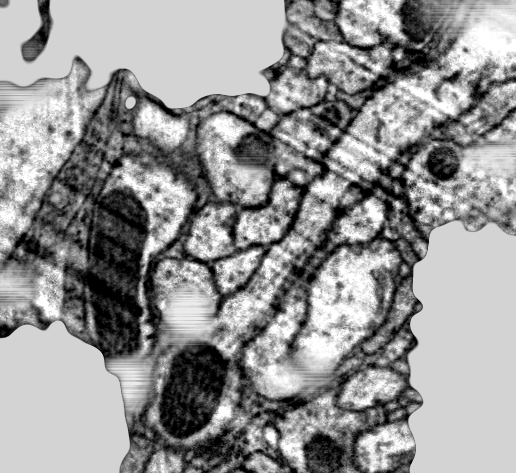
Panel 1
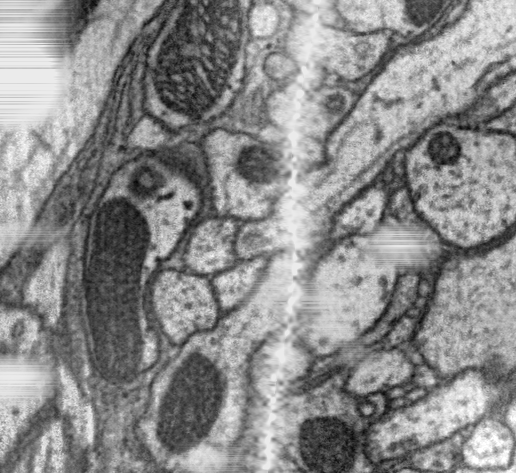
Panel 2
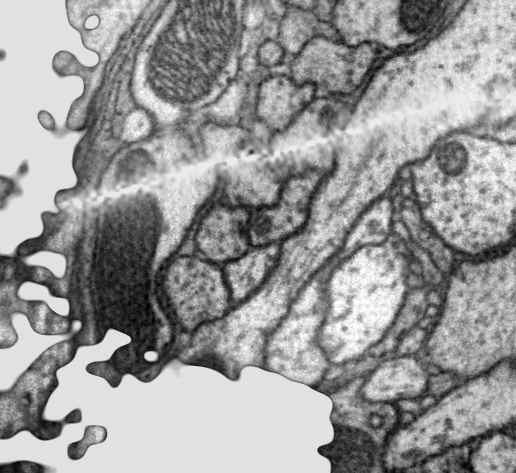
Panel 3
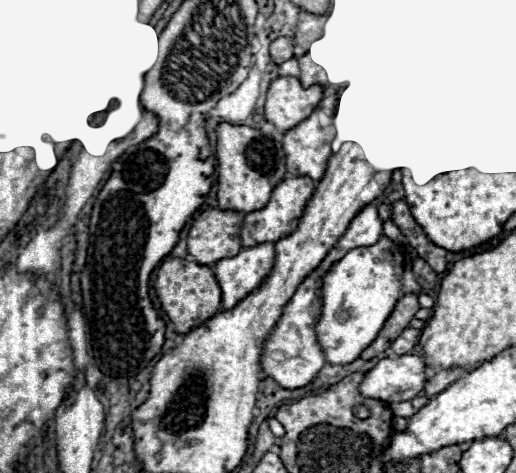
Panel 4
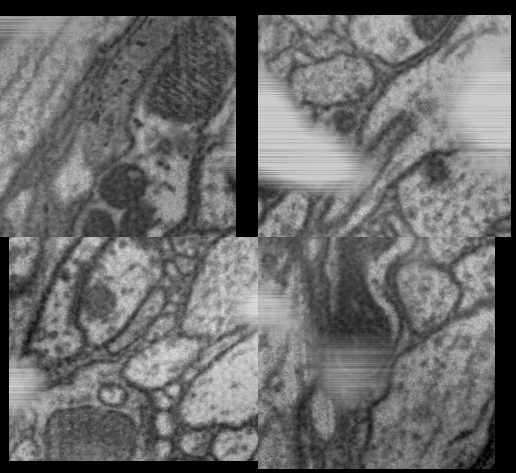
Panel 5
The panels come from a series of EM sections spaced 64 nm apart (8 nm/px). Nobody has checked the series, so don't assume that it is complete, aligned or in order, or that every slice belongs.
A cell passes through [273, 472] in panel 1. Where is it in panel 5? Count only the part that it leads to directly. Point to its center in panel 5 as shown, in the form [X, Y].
[25, 454]

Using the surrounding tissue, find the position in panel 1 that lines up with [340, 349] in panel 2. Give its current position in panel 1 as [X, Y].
[339, 361]

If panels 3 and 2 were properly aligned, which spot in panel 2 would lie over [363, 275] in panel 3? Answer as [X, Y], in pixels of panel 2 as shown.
[354, 264]

